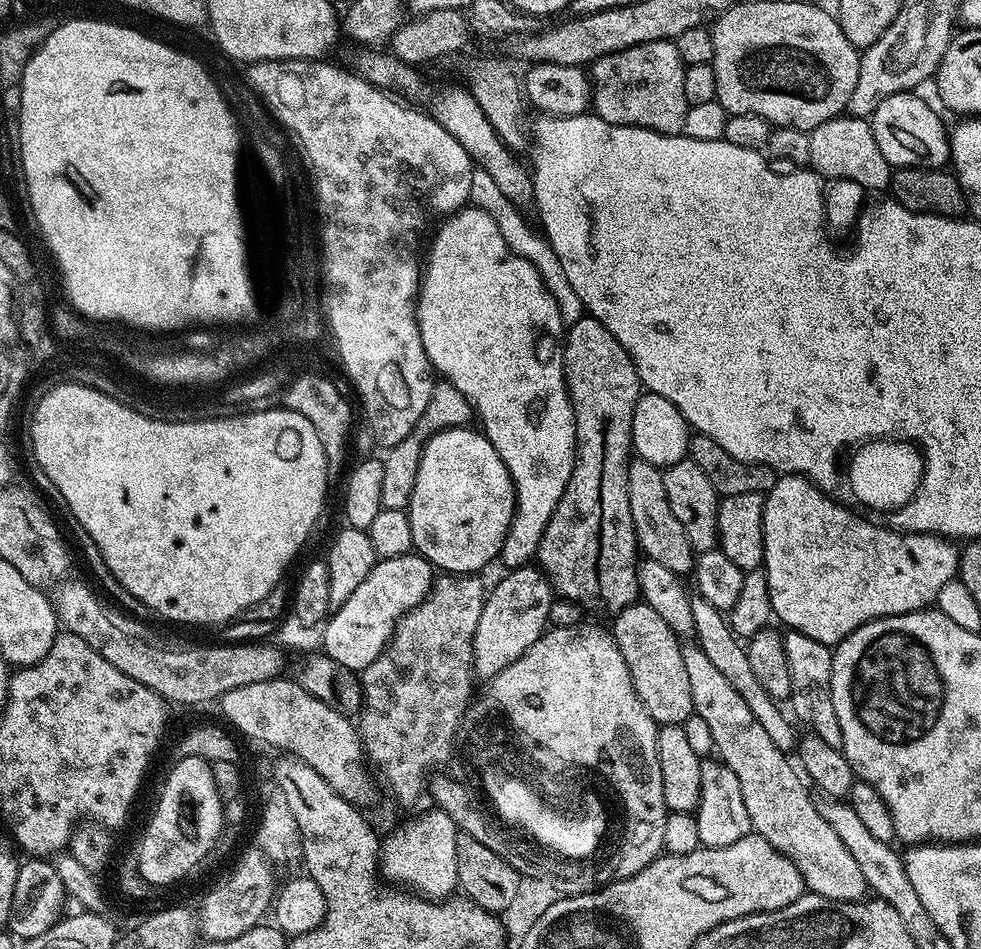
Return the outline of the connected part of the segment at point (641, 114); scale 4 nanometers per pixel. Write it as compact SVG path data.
M671 40L646 42L596 60L590 66L595 115L611 124L634 126L667 136L683 133L688 103L682 90L686 65Z

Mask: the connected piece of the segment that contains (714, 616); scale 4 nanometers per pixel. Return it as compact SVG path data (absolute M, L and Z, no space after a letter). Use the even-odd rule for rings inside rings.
M698 594L693 595L690 602L695 626L694 638L700 649L710 659L710 662L725 675L726 680L730 682L730 686L738 691L746 706L753 712L754 718L765 727L766 734L774 742L774 746L778 746L778 750L782 750L785 754L791 753L791 748L793 751L798 744L797 725L789 719L786 712L786 717L784 717L784 712L780 709L783 707L777 701L772 700L766 694L766 690L754 678L754 672L750 667L748 651L743 646L743 643L733 635L732 629L728 625L727 617Z

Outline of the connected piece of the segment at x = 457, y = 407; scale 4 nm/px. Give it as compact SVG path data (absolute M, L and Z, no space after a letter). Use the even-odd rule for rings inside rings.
M440 382L433 387L432 397L426 406L424 416L416 423L415 434L387 449L386 455L383 457L382 508L386 510L407 509L410 494L414 490L414 478L418 470L420 451L424 448L424 440L421 438L433 436L435 432L440 432L443 428L459 428L467 425L473 419L473 416L472 405L468 403L468 400L453 384Z

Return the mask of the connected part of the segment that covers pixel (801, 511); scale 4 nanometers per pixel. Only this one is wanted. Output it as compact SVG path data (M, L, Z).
M784 474L764 498L762 571L770 586L772 615L785 624L785 629L835 646L871 620L927 609L935 601L938 590L946 582L957 579L960 552L953 541L925 532L898 532L888 526L871 524L828 496L831 495L825 489L816 487L805 476Z

